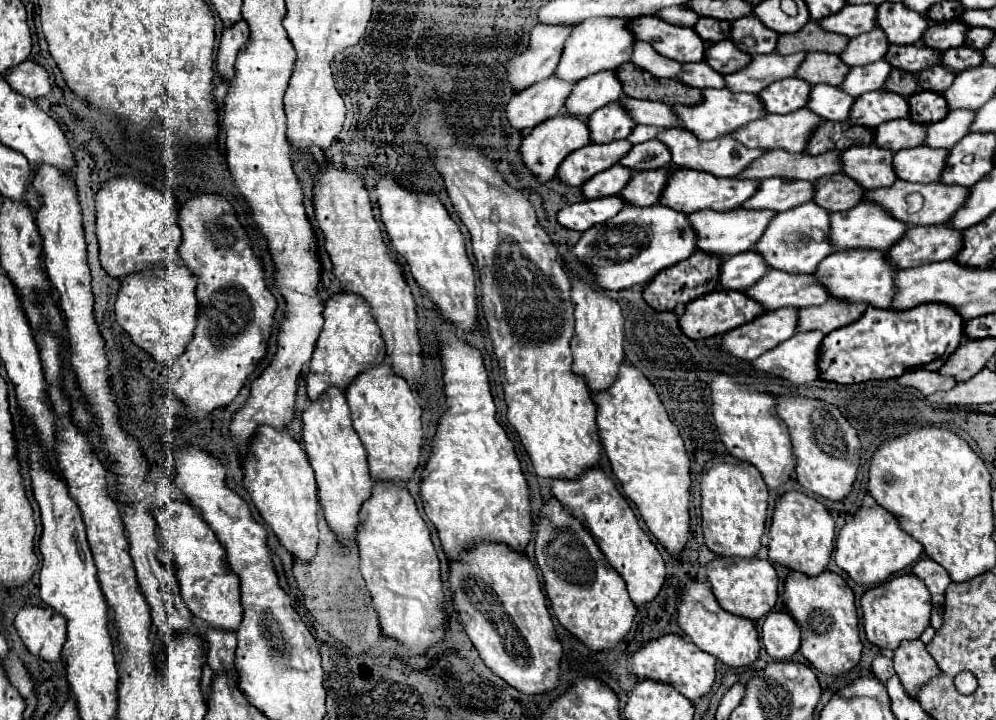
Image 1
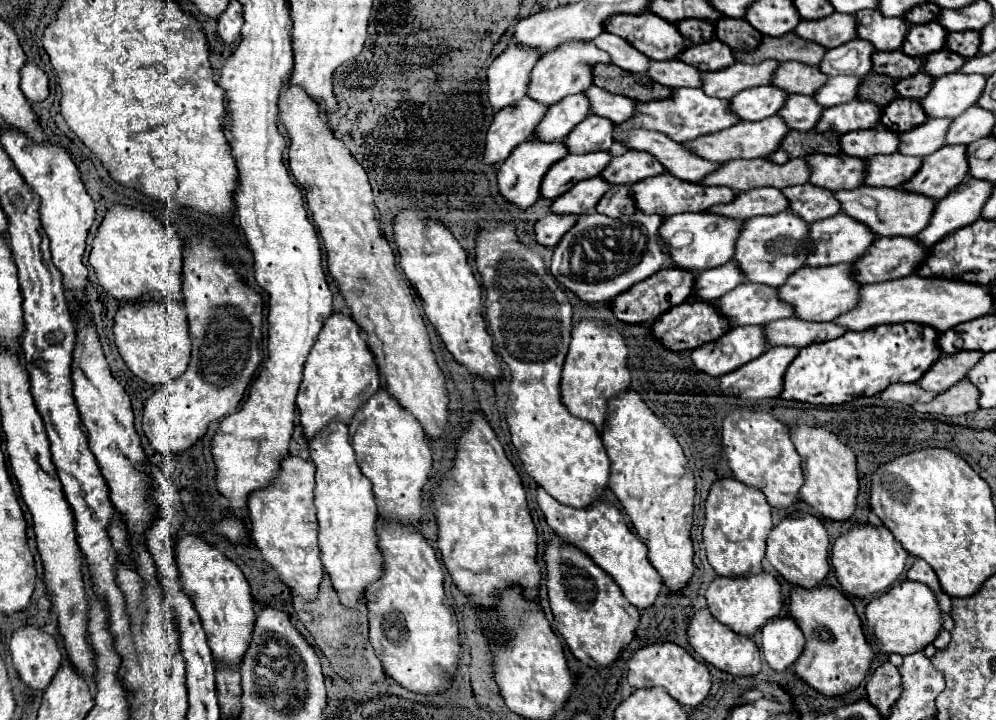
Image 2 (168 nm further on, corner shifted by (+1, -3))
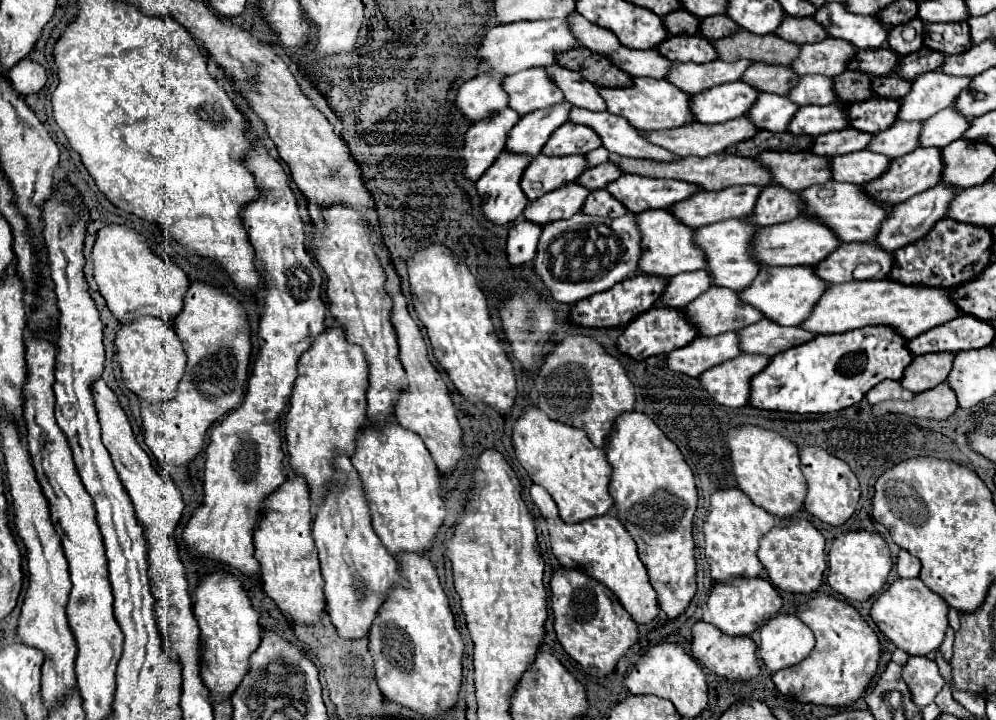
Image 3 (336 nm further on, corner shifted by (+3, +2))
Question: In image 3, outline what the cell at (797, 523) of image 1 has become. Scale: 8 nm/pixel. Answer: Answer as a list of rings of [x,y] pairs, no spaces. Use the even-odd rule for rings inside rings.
[[[800,519],[796,523],[790,523],[786,527],[772,527],[760,541],[758,559],[762,561],[768,579],[774,587],[788,591],[788,593],[816,593],[822,585],[824,569],[826,569],[826,557],[824,557],[824,537],[818,529],[812,527],[808,519]]]

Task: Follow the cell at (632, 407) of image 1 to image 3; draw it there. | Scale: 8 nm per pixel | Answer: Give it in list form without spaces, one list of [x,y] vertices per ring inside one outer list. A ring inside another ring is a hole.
[[[638,411],[624,413],[616,419],[606,445],[606,457],[612,465],[610,495],[616,505],[616,517],[638,545],[638,555],[658,593],[660,609],[668,619],[676,619],[686,611],[696,593],[692,519],[698,493],[692,469],[660,427]]]

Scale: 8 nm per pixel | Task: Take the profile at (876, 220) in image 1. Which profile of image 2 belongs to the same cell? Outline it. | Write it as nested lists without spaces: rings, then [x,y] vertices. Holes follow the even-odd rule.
[[[840,212],[838,216],[830,216],[820,222],[810,224],[810,238],[816,242],[816,250],[814,250],[814,254],[808,256],[806,266],[830,266],[830,264],[860,260],[860,256],[864,256],[866,250],[874,244],[876,234],[866,224],[856,224],[856,220],[852,220],[852,218],[844,216],[844,212]]]

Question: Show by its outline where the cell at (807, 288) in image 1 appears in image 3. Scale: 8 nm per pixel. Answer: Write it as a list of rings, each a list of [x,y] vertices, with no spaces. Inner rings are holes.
[[[710,287],[698,299],[684,307],[686,319],[698,329],[698,335],[716,337],[728,331],[740,331],[762,319],[754,307],[738,303],[738,293],[724,287]]]

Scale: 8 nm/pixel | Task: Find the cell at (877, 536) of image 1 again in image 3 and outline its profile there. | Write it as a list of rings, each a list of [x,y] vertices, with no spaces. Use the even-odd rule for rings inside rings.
[[[848,531],[834,539],[828,551],[828,585],[850,601],[868,601],[878,595],[890,575],[892,555],[880,533],[872,531]]]

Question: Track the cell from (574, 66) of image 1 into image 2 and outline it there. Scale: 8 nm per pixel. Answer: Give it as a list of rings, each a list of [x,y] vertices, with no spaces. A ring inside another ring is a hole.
[[[580,40],[564,42],[558,48],[554,48],[552,52],[546,52],[540,58],[540,62],[536,62],[536,66],[532,70],[528,96],[532,96],[534,100],[550,106],[550,104],[556,104],[558,100],[562,100],[564,96],[578,94],[578,92],[582,92],[582,90],[592,86],[592,68],[598,62],[610,64],[612,60],[610,60],[608,52],[600,50],[594,42],[580,42]]]

